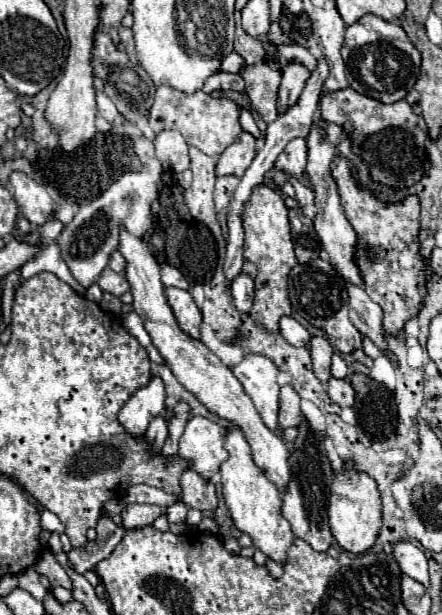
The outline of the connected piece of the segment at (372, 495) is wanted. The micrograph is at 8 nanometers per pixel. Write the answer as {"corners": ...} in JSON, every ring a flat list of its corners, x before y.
{"corners":[[351,460,345,462,343,470,339,474,333,474,331,482,331,496,329,496,329,526,333,530,335,540,341,544,343,550,361,554,369,550,383,526,383,504,381,504,381,494,377,488,377,482,365,474,357,472,355,464]]}

